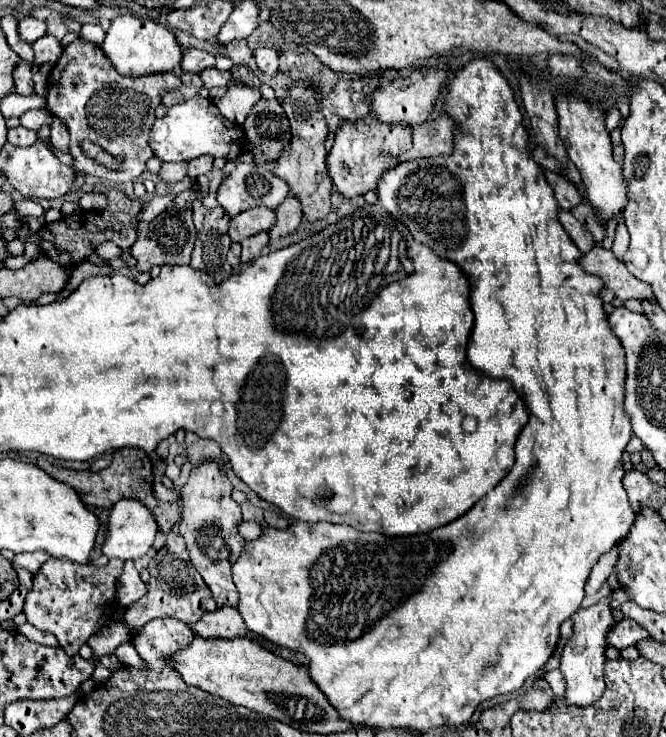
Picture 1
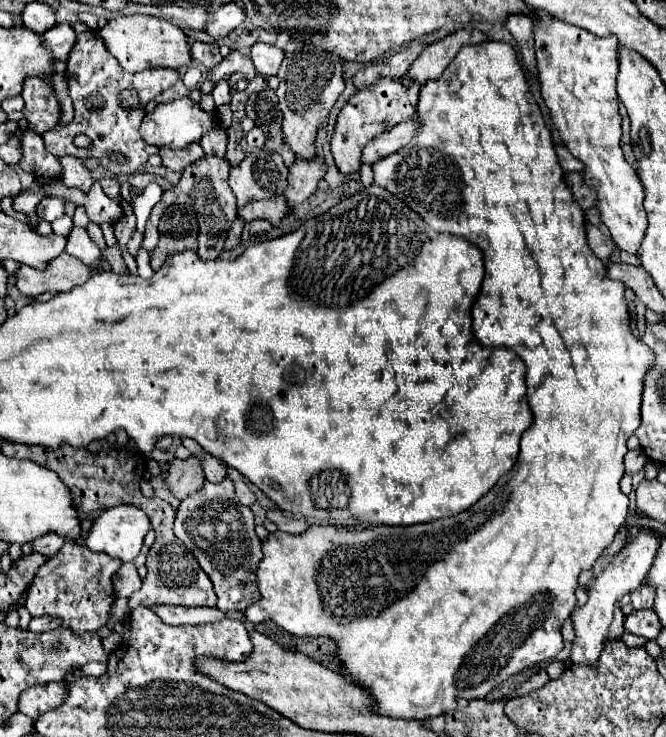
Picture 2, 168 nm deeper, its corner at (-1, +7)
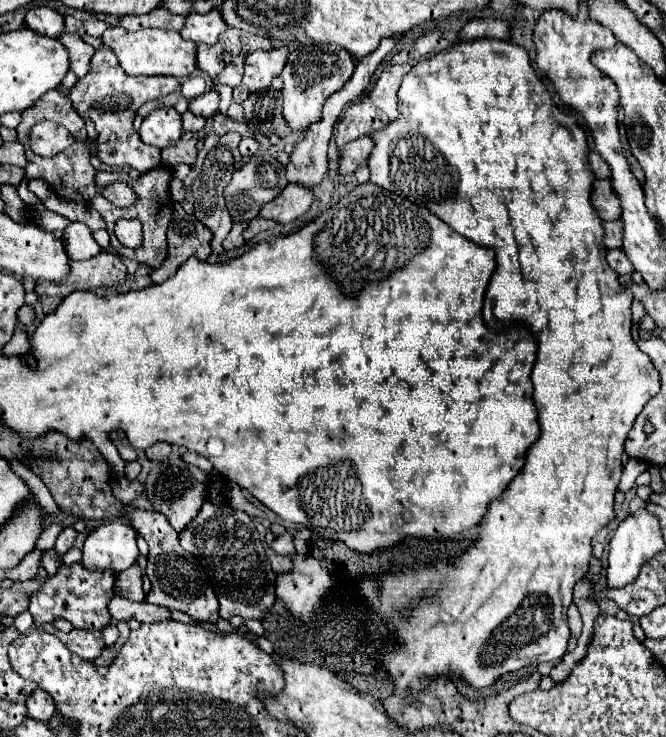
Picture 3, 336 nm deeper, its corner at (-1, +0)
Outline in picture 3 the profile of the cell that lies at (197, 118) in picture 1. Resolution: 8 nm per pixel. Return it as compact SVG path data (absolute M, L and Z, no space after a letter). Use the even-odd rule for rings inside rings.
M162 106L152 110L142 126L140 126L140 138L144 144L166 148L170 144L176 144L184 132L182 128L182 116L172 106Z

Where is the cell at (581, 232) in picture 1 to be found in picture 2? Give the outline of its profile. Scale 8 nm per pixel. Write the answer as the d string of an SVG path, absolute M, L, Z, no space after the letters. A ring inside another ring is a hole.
M590 223L586 225L586 231L588 231L588 245L590 245L590 249L596 253L596 257L600 257L602 261L608 261L612 257L614 249L616 249L612 237L604 235L598 227L594 227Z

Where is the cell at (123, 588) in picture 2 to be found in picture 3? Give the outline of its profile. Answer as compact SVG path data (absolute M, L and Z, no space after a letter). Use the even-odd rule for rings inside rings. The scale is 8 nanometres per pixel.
M134 564L128 570L116 574L114 592L118 596L128 598L128 600L134 600L134 602L142 602L146 598L144 590L142 590L142 572L140 572L138 564Z

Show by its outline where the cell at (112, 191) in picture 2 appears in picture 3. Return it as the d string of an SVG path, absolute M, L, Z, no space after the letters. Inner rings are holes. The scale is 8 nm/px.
M170 166L154 168L154 170L146 172L146 174L142 174L138 180L130 180L126 174L122 174L122 172L110 172L110 170L96 174L96 184L98 184L100 188L110 186L112 182L124 180L124 182L128 182L128 184L136 190L136 196L138 196L136 204L130 206L130 208L118 208L118 206L114 206L112 202L108 202L108 200L102 198L102 196L94 196L94 200L90 202L90 204L100 212L100 216L104 218L106 230L108 230L108 234L110 234L112 248L114 248L116 254L120 254L120 256L124 256L124 258L128 258L128 260L134 260L134 262L146 262L146 264L150 264L152 268L158 268L158 264L162 264L162 260L164 260L164 256L166 256L166 228L168 228L168 222L172 220L170 178L172 178ZM120 218L140 218L140 220L142 220L142 226L144 226L144 230L142 230L142 232L144 232L142 246L138 246L138 248L126 248L126 246L122 246L122 244L118 242L118 238L116 238L116 234L114 234L114 222L120 220Z

